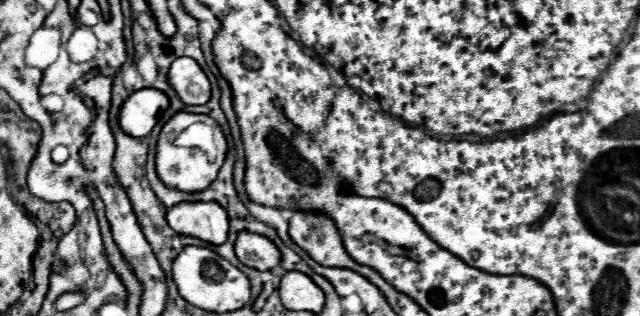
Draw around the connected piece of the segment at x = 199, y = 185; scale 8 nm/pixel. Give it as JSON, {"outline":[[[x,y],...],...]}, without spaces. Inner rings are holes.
{"outline":[[[178,113],[174,115],[164,127],[162,127],[162,133],[158,137],[158,149],[156,149],[156,171],[158,171],[158,177],[168,185],[168,187],[174,187],[174,189],[180,189],[180,191],[204,191],[218,175],[220,167],[224,165],[224,157],[226,157],[226,151],[228,151],[228,145],[226,145],[226,137],[222,133],[222,129],[218,127],[218,123],[214,119],[210,119],[208,115],[194,115],[194,113]],[[192,123],[206,123],[210,127],[214,127],[216,131],[216,147],[218,147],[218,157],[216,159],[210,159],[204,151],[200,149],[184,149],[184,147],[176,147],[174,145],[174,139],[184,131],[188,129]]]}

